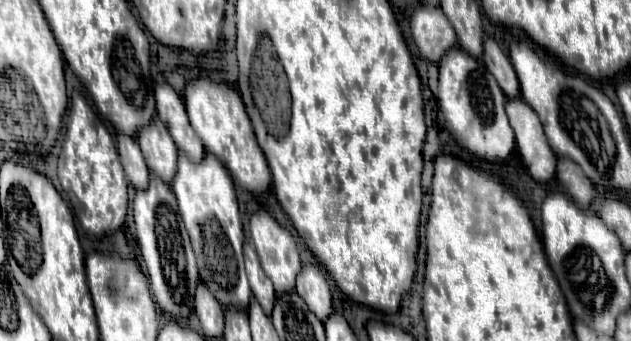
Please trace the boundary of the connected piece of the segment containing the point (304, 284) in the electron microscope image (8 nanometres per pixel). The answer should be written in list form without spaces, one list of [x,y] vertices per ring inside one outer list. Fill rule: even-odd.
[[[306,264],[296,278],[296,290],[310,310],[314,310],[314,314],[324,322],[332,310],[332,292],[326,272],[318,264]]]

